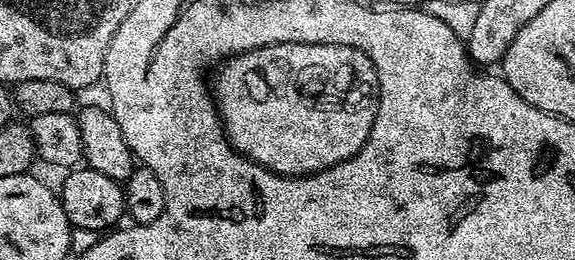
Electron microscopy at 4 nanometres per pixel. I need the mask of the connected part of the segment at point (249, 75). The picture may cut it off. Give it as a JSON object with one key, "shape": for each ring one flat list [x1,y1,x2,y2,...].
{"shape":[[276,43,268,47,253,49,247,53,238,53,234,57,227,57,221,62,222,70,218,78,212,81,212,96,218,107,218,117,222,121,222,129,231,147,242,156,263,165,281,177,304,177,308,173,318,173,321,169,332,167,341,161,347,161,352,155,356,155,364,147,368,135,372,131,372,123,376,119,378,110,378,76,376,67,364,51,347,45,329,45,328,43]]}

